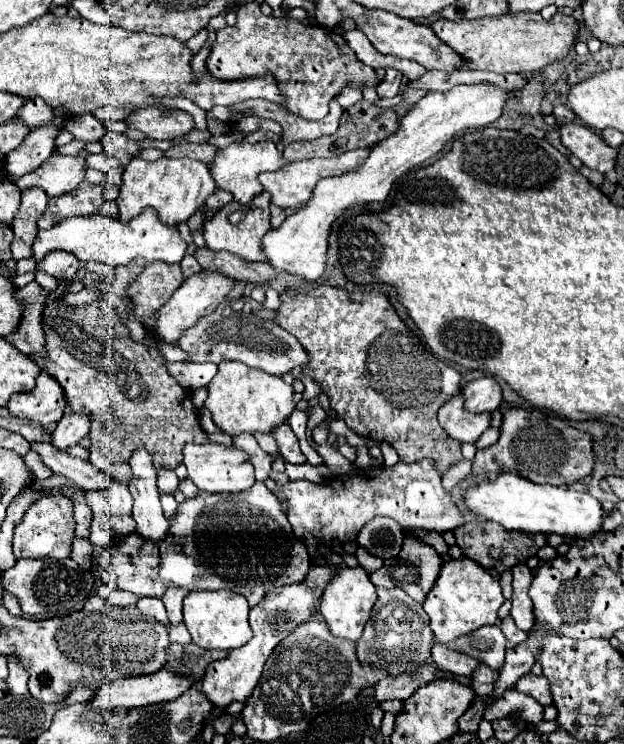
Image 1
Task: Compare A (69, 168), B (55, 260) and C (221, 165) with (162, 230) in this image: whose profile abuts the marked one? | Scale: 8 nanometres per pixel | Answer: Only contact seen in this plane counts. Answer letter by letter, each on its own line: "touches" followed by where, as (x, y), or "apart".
A: apart
B: touches (61, 250)
C: apart

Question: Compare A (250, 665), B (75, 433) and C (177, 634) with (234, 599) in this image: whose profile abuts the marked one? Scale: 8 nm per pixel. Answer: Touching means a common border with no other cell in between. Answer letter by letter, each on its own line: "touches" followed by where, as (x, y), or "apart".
A: touches (251, 630)
B: apart
C: touches (188, 630)

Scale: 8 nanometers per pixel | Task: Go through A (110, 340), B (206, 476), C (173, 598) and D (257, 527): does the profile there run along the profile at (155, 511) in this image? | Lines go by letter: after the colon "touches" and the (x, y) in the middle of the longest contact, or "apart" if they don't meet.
A: touches (131, 456)
B: apart
C: apart
D: touches (152, 538)

